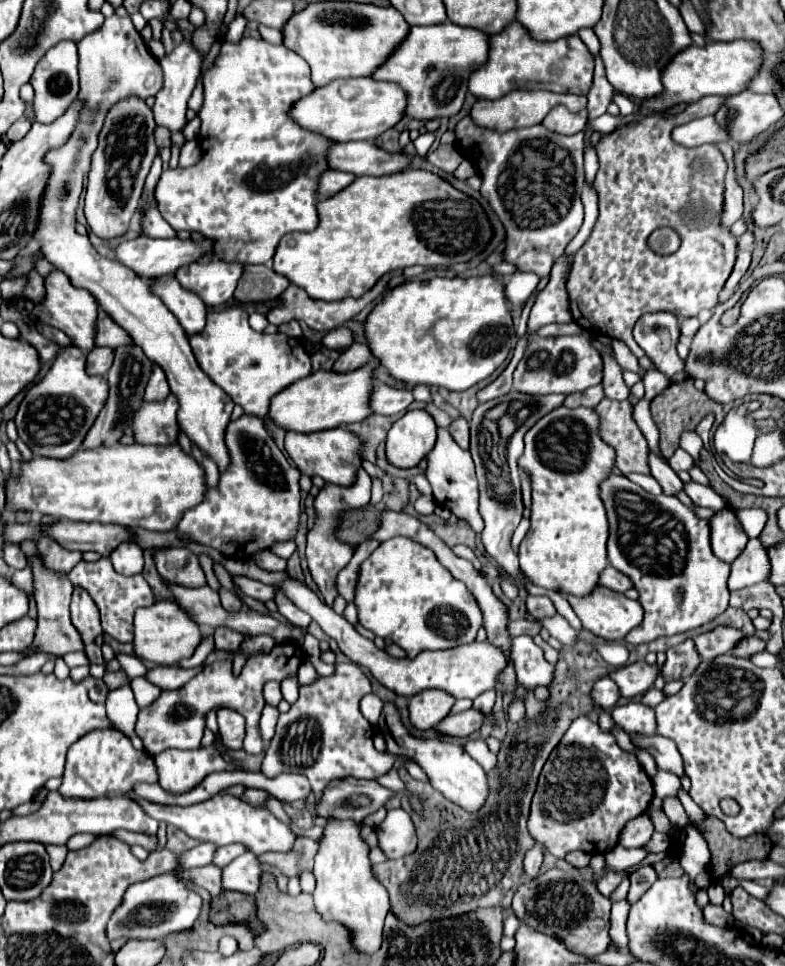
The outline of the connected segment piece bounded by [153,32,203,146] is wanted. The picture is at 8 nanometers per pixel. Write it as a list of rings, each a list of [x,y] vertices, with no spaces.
[[[183,32],[185,36],[185,42],[179,44],[167,58],[159,60],[161,68],[163,68],[163,74],[165,74],[165,84],[163,84],[163,90],[159,92],[159,98],[155,100],[155,106],[153,106],[153,118],[159,126],[165,126],[169,128],[171,132],[172,145],[183,146],[186,143],[186,139],[181,132],[179,132],[185,126],[185,112],[187,112],[187,100],[195,88],[195,82],[199,78],[199,70],[201,70],[201,62],[203,62],[203,56],[193,50],[191,46],[191,34],[189,32]]]

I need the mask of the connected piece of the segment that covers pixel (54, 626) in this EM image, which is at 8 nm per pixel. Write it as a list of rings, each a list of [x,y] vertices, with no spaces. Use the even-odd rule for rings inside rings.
[[[23,542],[21,550],[27,556],[27,564],[31,566],[31,572],[33,572],[33,598],[37,602],[37,634],[35,634],[31,648],[37,654],[43,652],[55,658],[67,652],[73,652],[73,650],[83,650],[81,636],[71,624],[70,604],[73,584],[67,578],[67,574],[57,574],[55,570],[47,570],[47,566],[43,566],[43,558],[35,554],[35,542]]]

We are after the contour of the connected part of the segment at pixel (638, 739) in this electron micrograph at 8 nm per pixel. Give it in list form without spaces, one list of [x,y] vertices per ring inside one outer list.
[[[633,734],[631,736],[633,744],[637,748],[643,748],[647,746],[649,754],[655,758],[657,766],[663,768],[663,770],[669,770],[677,776],[683,776],[683,762],[681,762],[681,756],[677,752],[677,746],[675,742],[671,742],[669,738],[663,738],[659,734],[655,736],[643,736],[643,734]]]

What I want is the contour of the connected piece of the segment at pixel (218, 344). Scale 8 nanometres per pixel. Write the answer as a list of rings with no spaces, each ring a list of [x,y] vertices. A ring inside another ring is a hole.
[[[231,306],[221,312],[209,312],[201,334],[189,336],[193,354],[201,370],[223,388],[235,404],[241,404],[247,414],[265,418],[271,398],[293,382],[311,374],[311,356],[299,338],[287,334],[261,334],[247,322],[247,310]]]

